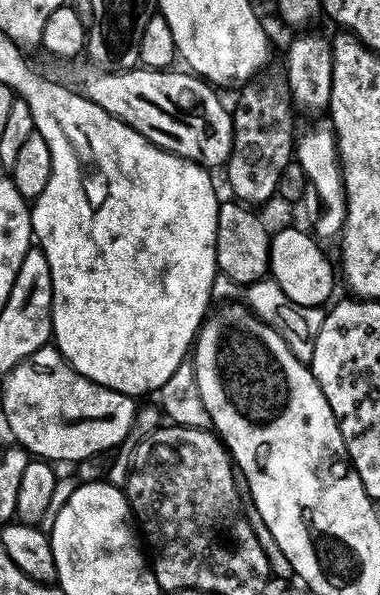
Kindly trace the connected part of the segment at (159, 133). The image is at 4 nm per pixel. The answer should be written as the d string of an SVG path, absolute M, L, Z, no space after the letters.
M135 66L126 72L90 70L82 80L80 91L96 106L108 110L144 138L166 152L190 160L207 170L221 169L234 141L234 118L229 107L222 105L215 85L189 70L174 72L161 68Z

